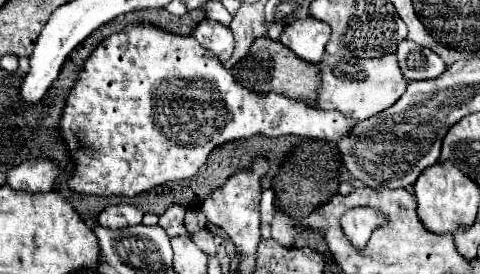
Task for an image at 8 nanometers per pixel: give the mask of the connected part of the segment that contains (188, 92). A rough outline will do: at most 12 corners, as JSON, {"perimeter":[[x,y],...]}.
{"perimeter":[[135,22],[65,100],[69,190],[133,198],[255,134],[353,126]]}

